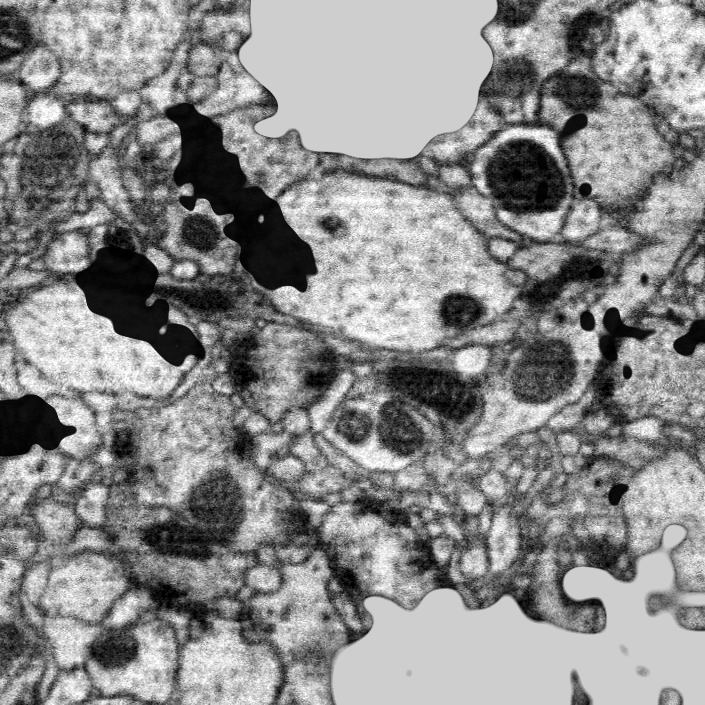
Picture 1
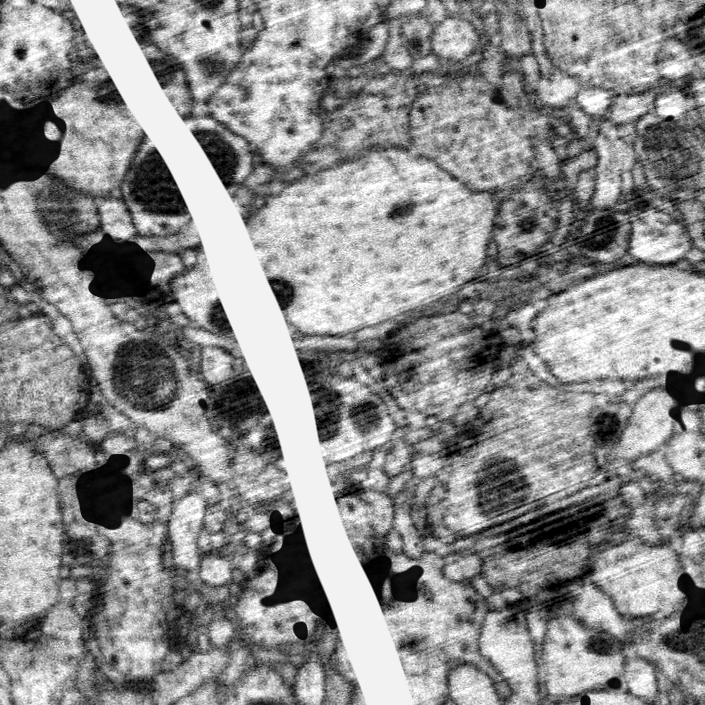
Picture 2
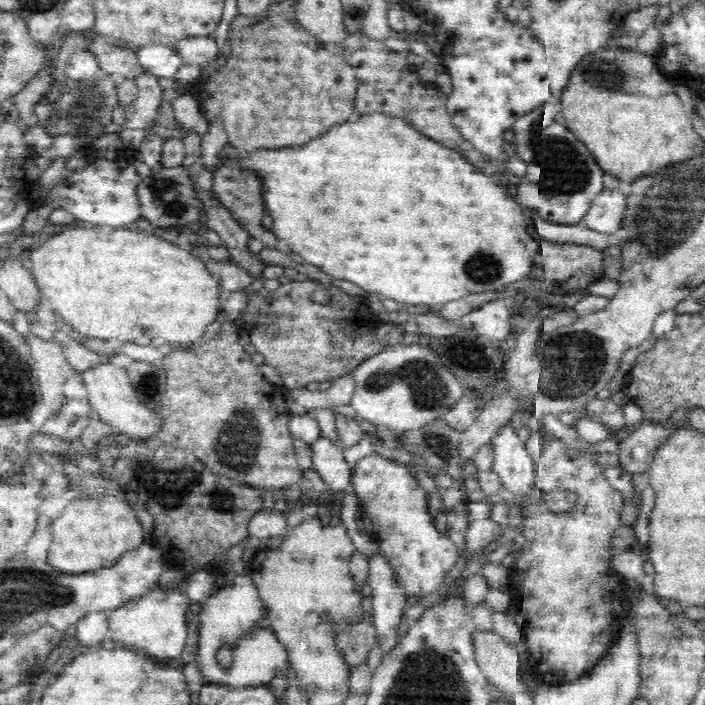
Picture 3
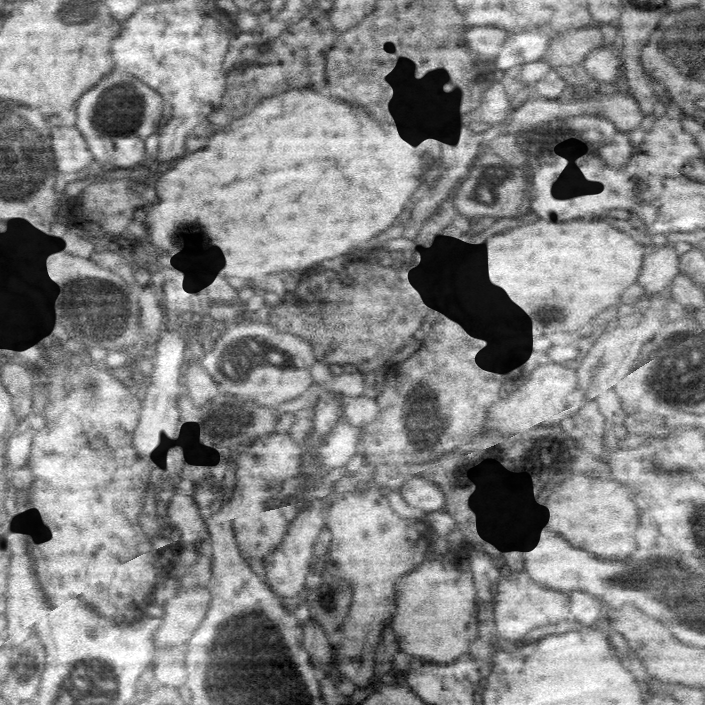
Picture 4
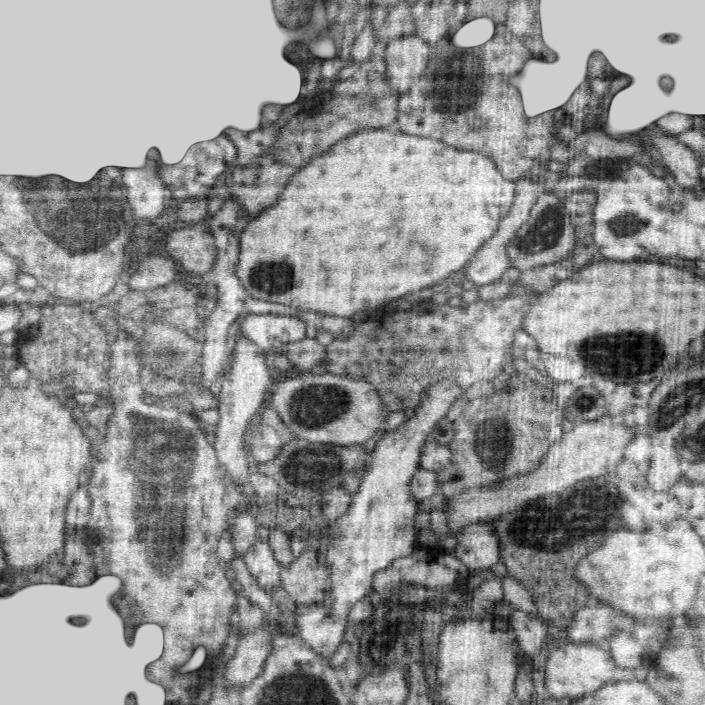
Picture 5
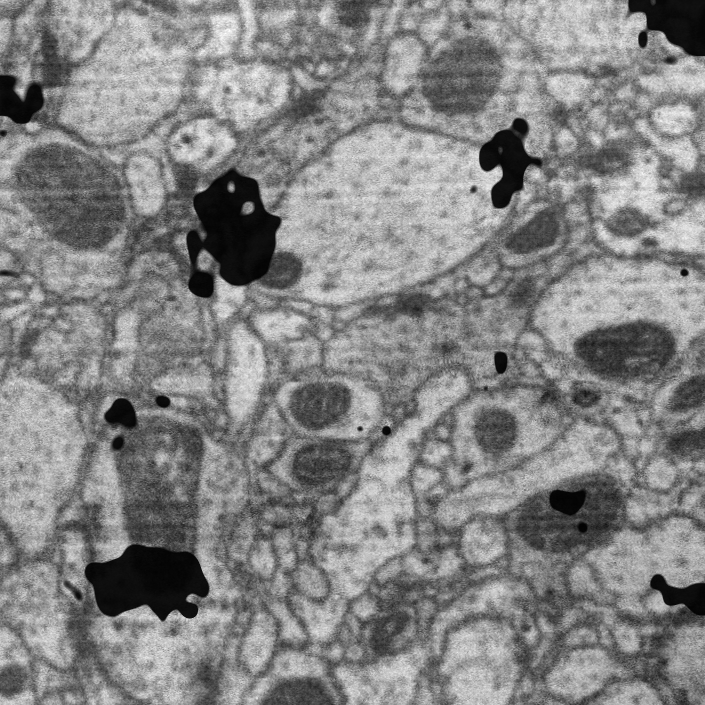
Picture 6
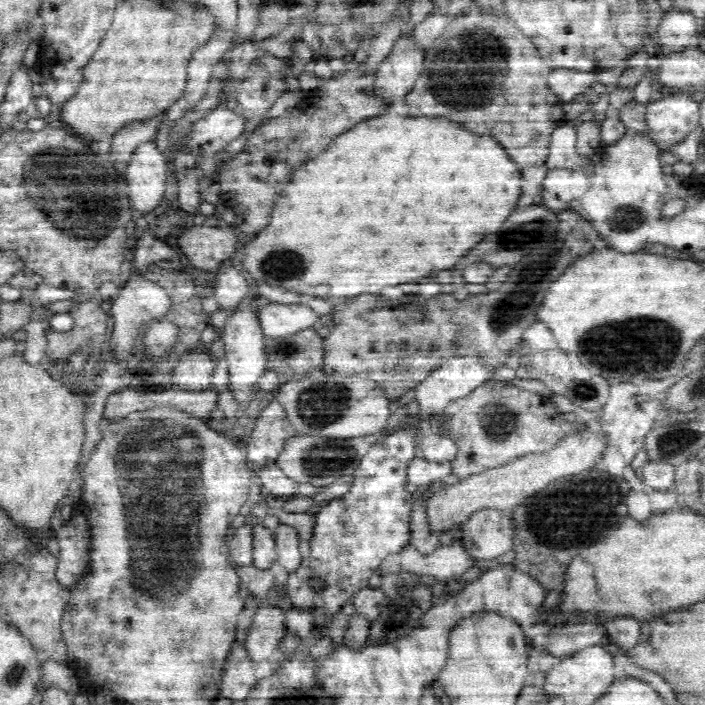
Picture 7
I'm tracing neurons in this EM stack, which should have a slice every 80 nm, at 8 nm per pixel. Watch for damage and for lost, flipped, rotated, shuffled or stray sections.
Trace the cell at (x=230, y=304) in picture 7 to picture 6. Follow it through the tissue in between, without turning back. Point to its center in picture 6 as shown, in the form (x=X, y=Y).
(x=231, y=290)

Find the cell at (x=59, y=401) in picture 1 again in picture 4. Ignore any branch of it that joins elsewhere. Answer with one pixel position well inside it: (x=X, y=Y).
(x=541, y=398)

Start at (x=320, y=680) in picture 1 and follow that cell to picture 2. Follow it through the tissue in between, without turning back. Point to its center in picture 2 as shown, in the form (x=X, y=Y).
(x=429, y=623)

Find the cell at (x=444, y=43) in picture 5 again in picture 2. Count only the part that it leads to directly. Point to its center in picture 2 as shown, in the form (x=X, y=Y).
(x=487, y=137)

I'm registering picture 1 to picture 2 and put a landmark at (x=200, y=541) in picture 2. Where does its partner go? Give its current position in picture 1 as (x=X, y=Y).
(x=484, y=532)

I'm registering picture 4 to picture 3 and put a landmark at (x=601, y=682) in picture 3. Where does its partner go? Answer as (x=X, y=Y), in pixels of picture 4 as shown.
(x=74, y=616)

